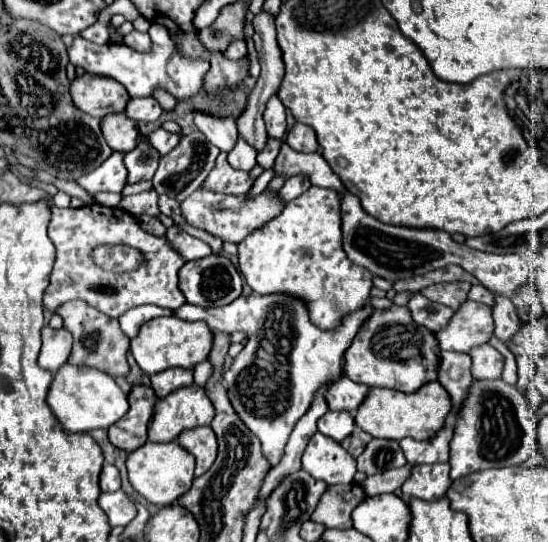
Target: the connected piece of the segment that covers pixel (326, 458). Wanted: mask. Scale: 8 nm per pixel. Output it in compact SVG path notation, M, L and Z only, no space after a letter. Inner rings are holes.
M315 432L309 440L301 464L305 472L327 484L349 484L357 472L355 458L337 440L323 436L321 432Z

